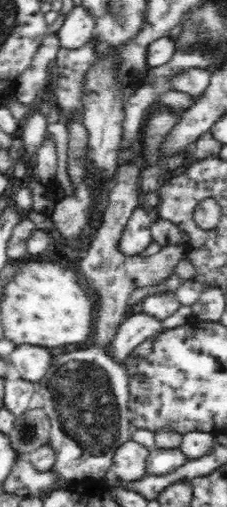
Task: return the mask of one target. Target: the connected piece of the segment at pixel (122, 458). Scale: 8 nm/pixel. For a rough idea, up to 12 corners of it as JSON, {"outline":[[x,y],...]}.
{"outline":[[129,439],[113,452],[110,470],[122,480],[146,473],[147,447]]}

